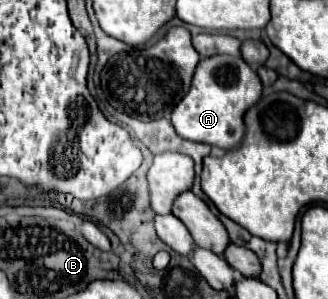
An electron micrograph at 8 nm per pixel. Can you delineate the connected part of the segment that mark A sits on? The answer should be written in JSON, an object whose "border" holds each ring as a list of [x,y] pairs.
{"border":[[[227,54],[209,56],[197,64],[191,88],[183,96],[183,100],[175,106],[171,122],[181,138],[231,150],[239,146],[243,138],[245,132],[243,114],[247,112],[247,108],[251,108],[251,104],[259,100],[259,96],[261,96],[261,80],[257,72],[253,72],[241,56]]]}

